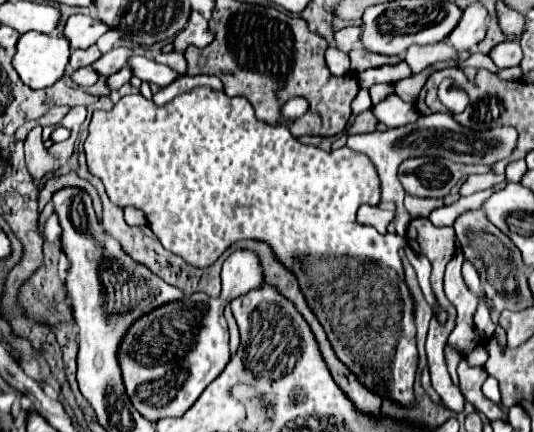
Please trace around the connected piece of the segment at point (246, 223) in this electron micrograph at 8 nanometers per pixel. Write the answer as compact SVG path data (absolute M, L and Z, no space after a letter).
M196 88L196 90L190 90L186 94L180 94L178 98L168 102L166 106L156 106L152 100L146 100L142 94L136 94L136 96L120 98L114 104L114 108L108 112L96 110L92 114L90 124L88 124L88 138L84 142L84 152L86 152L86 164L88 164L90 174L102 180L106 194L112 200L112 204L116 204L120 208L130 204L130 206L144 210L148 216L150 230L156 234L160 244L168 242L170 252L182 256L188 264L192 264L196 268L212 266L218 260L218 256L238 240L266 242L272 248L274 258L278 262L282 262L288 270L292 270L292 274L296 274L298 284L300 284L300 292L304 294L310 310L316 312L318 322L322 322L324 332L328 334L328 340L332 342L334 352L340 356L340 362L344 362L344 366L348 366L348 370L352 370L352 374L356 378L360 378L366 388L380 394L380 398L392 400L404 408L416 406L416 398L412 392L414 376L416 376L416 368L418 368L414 298L406 286L404 266L400 260L400 250L406 248L406 240L398 234L378 234L376 228L362 226L356 222L356 210L360 208L360 204L374 204L376 206L380 202L378 174L372 168L372 162L368 162L368 158L364 154L352 152L350 148L324 152L320 148L304 146L290 134L290 130L284 124L270 126L270 124L258 120L254 116L252 104L246 98L230 98L224 92L216 92L210 88Z

